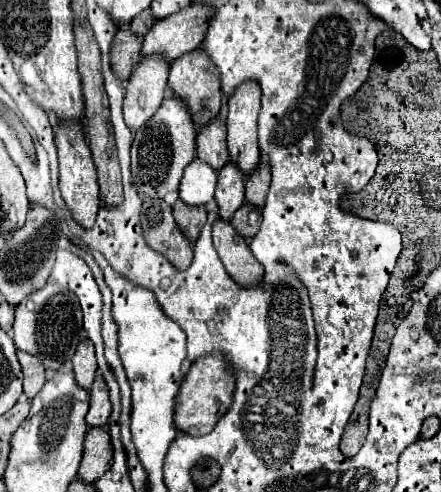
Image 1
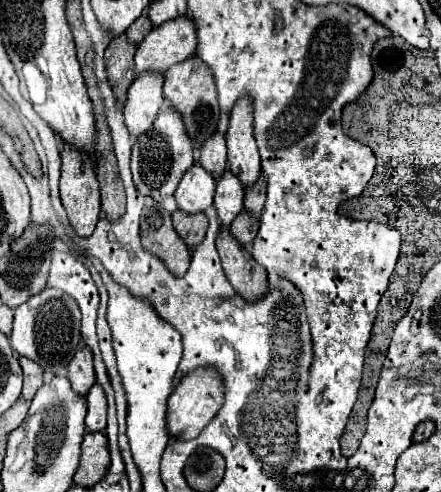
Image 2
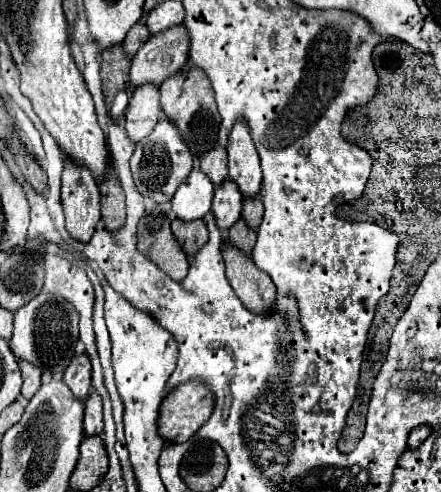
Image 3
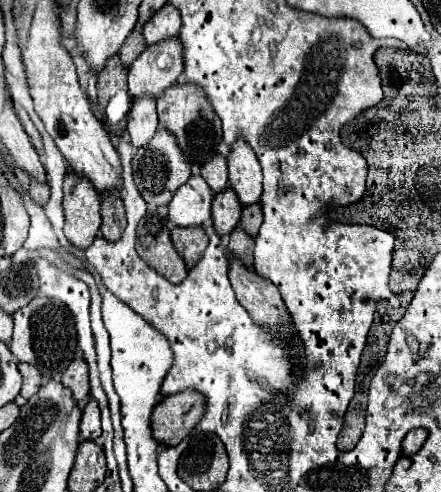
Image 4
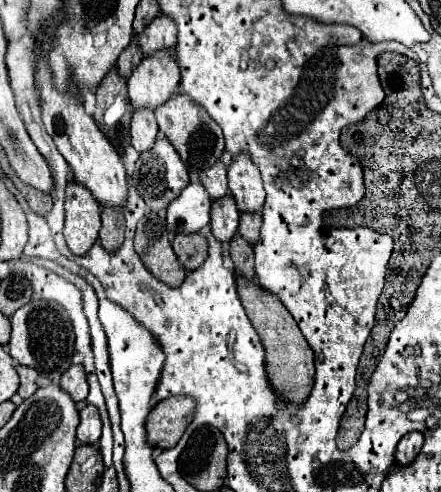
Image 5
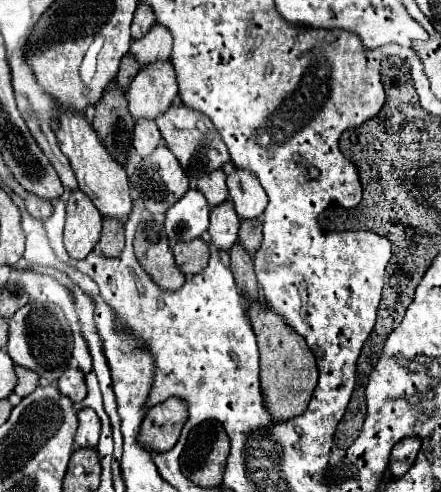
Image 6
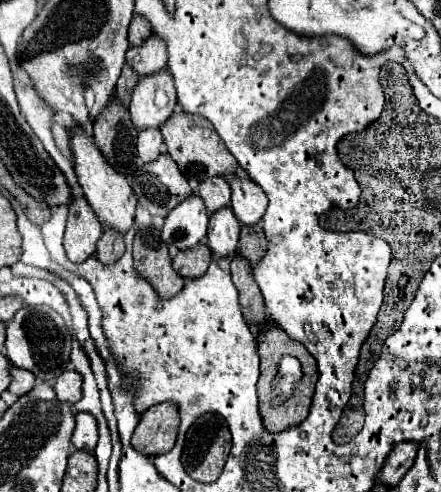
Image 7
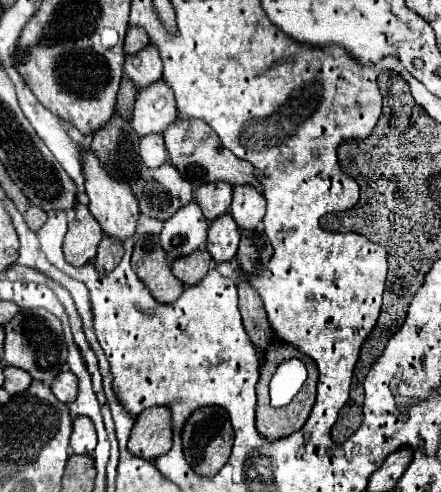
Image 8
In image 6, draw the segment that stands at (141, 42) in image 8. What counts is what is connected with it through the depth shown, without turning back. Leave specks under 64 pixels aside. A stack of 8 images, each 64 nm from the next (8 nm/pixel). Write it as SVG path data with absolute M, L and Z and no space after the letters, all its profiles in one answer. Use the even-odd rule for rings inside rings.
M138 4L134 20L132 20L132 40L140 40L140 36L146 36L152 24L154 24L152 10L146 4Z

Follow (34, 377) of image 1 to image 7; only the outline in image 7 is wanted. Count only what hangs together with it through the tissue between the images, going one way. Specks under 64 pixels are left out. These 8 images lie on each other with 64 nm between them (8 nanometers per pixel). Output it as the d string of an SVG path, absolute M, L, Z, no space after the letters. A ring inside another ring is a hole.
M14 366L10 368L10 372L12 372L12 382L10 382L8 390L10 390L12 394L16 394L16 396L28 394L28 392L32 390L32 386L34 386L34 374L28 372L28 370L14 368Z

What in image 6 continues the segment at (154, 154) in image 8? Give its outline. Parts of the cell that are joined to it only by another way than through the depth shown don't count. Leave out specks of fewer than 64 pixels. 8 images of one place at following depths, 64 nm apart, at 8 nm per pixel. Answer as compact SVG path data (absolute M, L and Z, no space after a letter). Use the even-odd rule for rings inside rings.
M152 120L136 122L134 148L142 158L150 156L160 146L160 142L162 142L162 136L160 136L160 130L158 130L156 122L152 122Z

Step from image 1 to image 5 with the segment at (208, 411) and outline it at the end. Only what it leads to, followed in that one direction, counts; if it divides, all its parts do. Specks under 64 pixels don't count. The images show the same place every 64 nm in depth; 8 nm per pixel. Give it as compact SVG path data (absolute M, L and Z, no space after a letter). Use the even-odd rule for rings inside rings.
M170 396L158 402L146 418L148 444L160 450L174 448L192 422L192 416L194 400L190 396Z

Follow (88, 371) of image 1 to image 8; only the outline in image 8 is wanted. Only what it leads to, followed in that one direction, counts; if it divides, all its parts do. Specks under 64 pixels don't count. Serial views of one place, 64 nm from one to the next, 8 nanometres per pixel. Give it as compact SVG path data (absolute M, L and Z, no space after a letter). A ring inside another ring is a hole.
M60 372L60 376L52 382L52 392L60 398L60 402L72 402L78 394L78 378L72 372Z

